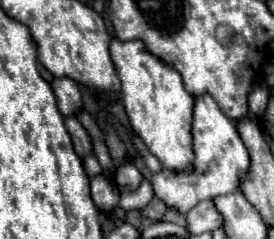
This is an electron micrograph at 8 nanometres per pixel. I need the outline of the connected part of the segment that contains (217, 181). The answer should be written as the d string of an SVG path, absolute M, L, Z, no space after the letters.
M210 95L196 97L192 135L194 135L196 171L190 175L184 175L184 173L172 173L168 169L162 169L160 173L152 175L154 195L162 199L168 205L168 209L174 209L178 213L188 213L196 203L204 199L240 191L240 183L250 169L250 157L238 135L236 123L230 121L220 111L218 103Z

